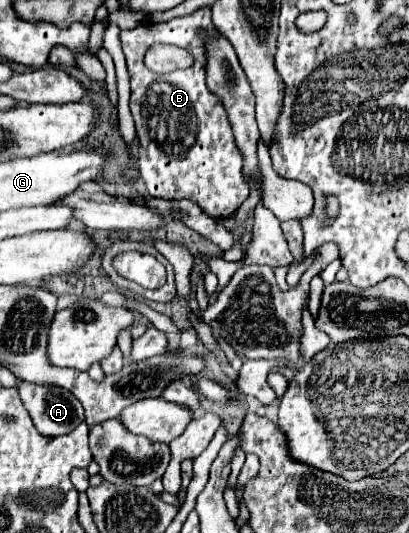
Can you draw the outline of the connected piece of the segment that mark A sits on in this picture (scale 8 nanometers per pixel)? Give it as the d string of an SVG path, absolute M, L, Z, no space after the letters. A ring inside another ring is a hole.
M19 379L17 391L37 431L47 437L71 433L85 419L81 401L67 389L57 385L33 385Z

